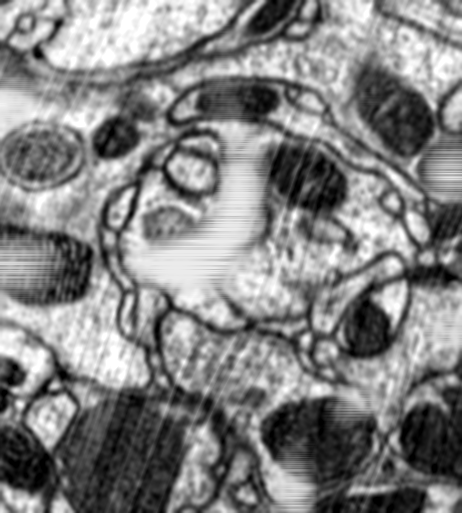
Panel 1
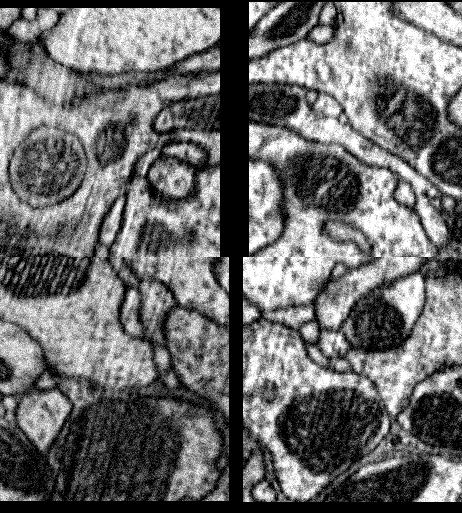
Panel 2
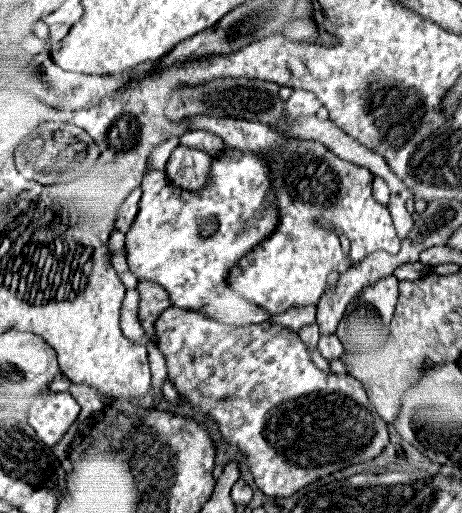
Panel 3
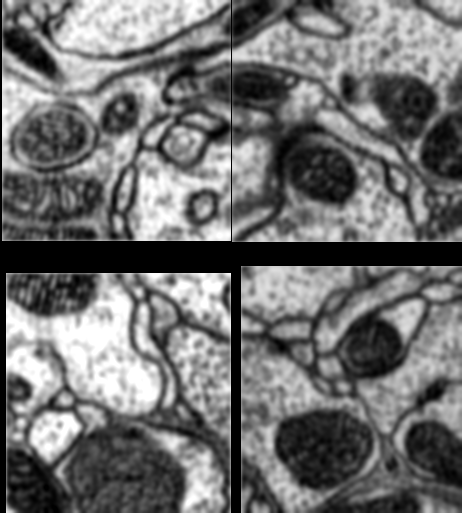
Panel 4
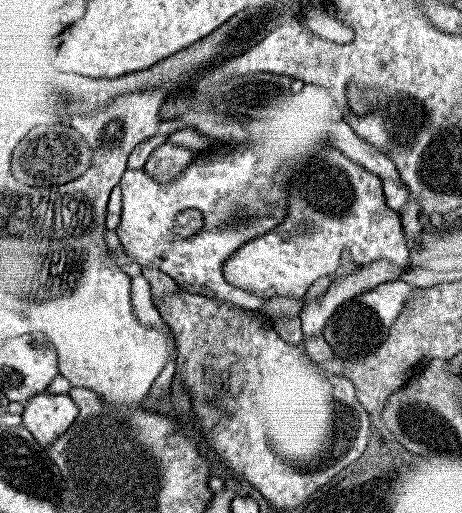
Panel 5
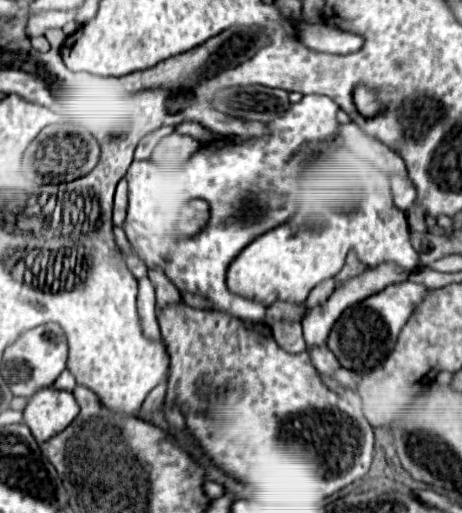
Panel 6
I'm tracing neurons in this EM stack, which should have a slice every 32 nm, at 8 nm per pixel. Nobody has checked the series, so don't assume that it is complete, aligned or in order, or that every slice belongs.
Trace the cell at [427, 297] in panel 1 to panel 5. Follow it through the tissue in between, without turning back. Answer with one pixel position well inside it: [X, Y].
[434, 325]

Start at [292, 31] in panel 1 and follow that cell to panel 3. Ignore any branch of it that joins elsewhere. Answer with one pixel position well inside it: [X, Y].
[302, 30]

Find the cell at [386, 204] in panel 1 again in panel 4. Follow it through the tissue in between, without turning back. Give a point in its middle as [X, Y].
[399, 181]

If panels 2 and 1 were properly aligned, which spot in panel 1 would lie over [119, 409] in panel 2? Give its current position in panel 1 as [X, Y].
[120, 412]

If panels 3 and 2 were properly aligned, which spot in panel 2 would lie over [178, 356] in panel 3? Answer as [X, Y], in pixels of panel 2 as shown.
[184, 354]

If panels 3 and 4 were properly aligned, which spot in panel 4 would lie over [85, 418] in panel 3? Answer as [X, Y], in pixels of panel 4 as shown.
[89, 437]

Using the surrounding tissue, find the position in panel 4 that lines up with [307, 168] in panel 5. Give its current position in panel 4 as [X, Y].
[302, 154]

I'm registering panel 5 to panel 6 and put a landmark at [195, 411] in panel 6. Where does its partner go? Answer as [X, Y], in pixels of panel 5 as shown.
[201, 398]

